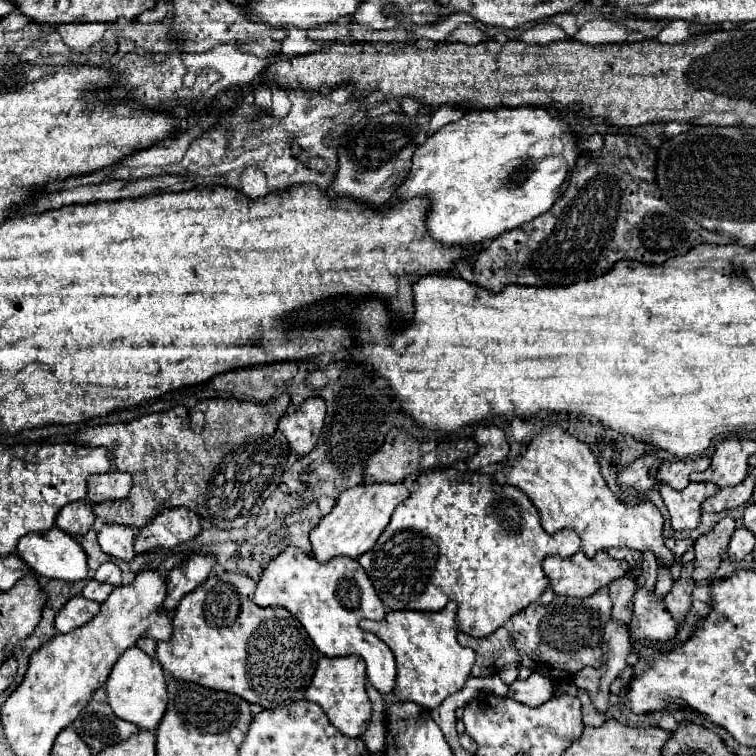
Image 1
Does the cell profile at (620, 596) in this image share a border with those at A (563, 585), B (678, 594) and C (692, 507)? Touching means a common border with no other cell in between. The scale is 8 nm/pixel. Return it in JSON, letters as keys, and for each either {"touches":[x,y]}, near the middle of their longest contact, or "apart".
{"A":{"touches":[617,579]},"B":"apart","C":"apart"}

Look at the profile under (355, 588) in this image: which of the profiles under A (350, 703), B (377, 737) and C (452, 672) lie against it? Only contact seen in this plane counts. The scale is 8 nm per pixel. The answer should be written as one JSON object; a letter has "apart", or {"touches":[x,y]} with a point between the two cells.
{"A":{"touches":[349,655]},"B":{"touches":[374,686]},"C":{"touches":[386,645]}}

